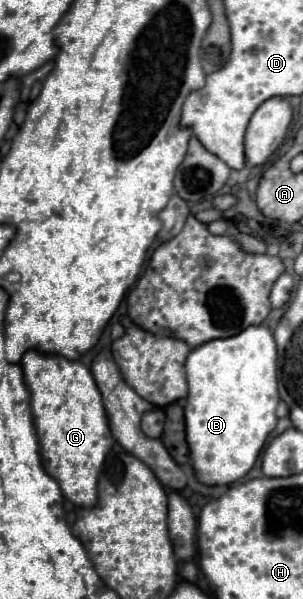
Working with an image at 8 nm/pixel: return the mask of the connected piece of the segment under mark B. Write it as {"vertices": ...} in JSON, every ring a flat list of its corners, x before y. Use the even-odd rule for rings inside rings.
{"vertices":[[264,324,248,326,240,334,230,338,216,338,190,350,186,358,188,378,188,404,186,414,186,438,190,446,190,458,194,472,204,484,230,484,246,476,254,466,268,434,276,428,276,406,280,402,276,386,276,342,270,328]]}

